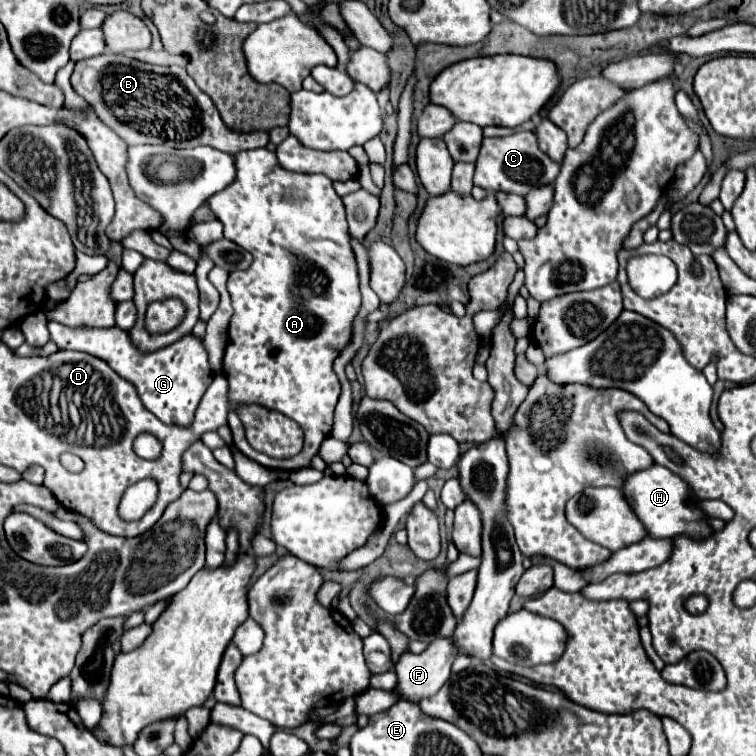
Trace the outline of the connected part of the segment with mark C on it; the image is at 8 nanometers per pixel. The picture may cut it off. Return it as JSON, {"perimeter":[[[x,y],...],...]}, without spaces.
{"perimeter":[[[522,131],[522,133],[508,135],[508,137],[492,137],[492,139],[482,141],[480,155],[476,159],[474,185],[486,191],[504,191],[504,193],[526,195],[532,187],[554,183],[558,173],[560,173],[560,165],[552,161],[546,153],[540,151],[534,131]]]}

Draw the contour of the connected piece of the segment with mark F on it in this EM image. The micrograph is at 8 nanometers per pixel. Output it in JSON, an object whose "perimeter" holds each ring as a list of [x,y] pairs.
{"perimeter":[[[452,637],[450,639],[436,639],[436,641],[432,641],[420,655],[410,653],[410,651],[402,653],[398,663],[394,665],[396,675],[398,675],[396,691],[402,695],[402,699],[412,701],[412,703],[418,703],[422,697],[434,695],[446,683],[446,679],[450,677],[450,667],[454,663],[454,659],[458,657],[458,653],[460,653],[460,649],[452,641]]]}

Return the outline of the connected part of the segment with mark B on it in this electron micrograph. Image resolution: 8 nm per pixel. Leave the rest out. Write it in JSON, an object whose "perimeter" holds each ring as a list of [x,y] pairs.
{"perimeter":[[[98,55],[92,59],[78,61],[72,73],[72,87],[78,95],[82,95],[94,109],[96,115],[112,129],[116,131],[122,139],[126,139],[128,145],[166,145],[166,147],[198,147],[198,145],[208,145],[226,153],[240,153],[256,147],[266,147],[268,145],[268,131],[252,131],[252,133],[238,133],[220,119],[220,113],[216,111],[214,115],[214,103],[212,99],[198,89],[198,85],[192,81],[192,77],[186,73],[182,67],[158,67],[158,65],[148,65],[124,55]]]}

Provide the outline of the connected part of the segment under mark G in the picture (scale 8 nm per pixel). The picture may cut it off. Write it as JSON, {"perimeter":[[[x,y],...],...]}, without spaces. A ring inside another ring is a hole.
{"perimeter":[[[48,321],[50,339],[60,349],[86,351],[102,361],[106,361],[122,379],[130,381],[144,407],[154,413],[166,425],[188,427],[194,421],[194,411],[212,383],[212,369],[208,369],[208,353],[204,353],[204,345],[194,335],[184,335],[176,343],[156,349],[152,353],[142,353],[130,339],[128,331],[118,327],[112,329],[68,329],[56,321]],[[60,343],[66,343],[62,347]]]}

